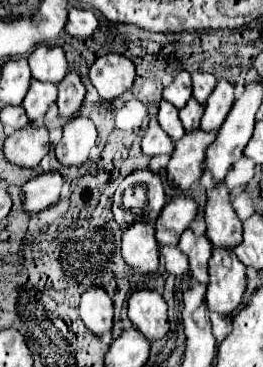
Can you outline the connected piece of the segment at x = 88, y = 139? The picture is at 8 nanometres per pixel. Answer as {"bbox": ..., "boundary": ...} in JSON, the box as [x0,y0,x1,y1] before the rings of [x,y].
{"bbox":[57,116,97,166],"boundary":[[[75,116],[63,126],[63,138],[57,144],[57,158],[65,166],[81,166],[95,146],[97,130],[91,118]]]}

